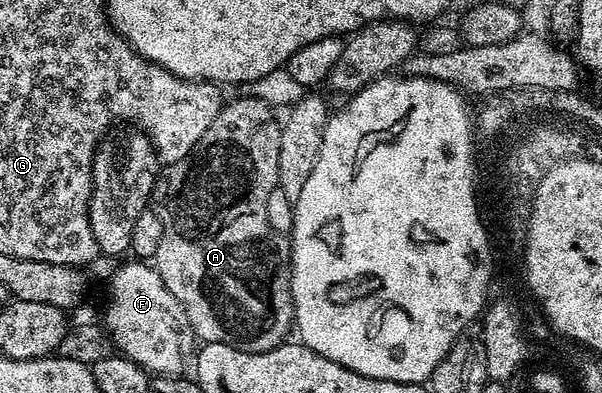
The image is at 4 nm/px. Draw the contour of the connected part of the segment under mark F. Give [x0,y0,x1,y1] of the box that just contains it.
[105,260,190,376]

